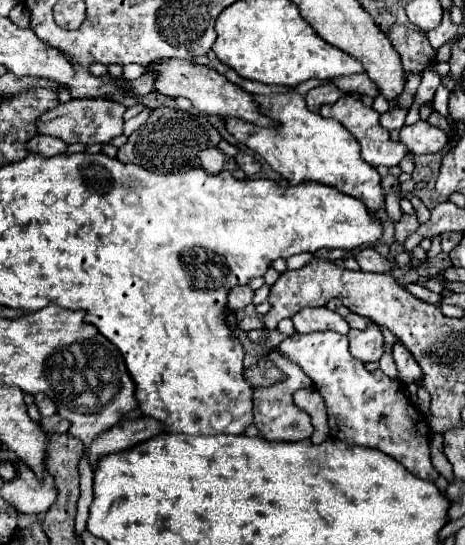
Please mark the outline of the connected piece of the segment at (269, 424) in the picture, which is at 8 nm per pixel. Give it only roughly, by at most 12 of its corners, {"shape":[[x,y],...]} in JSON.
{"shape":[[271,348],[265,356],[285,374],[255,388],[255,426],[267,440],[311,438],[311,416],[291,396],[311,380]]}

